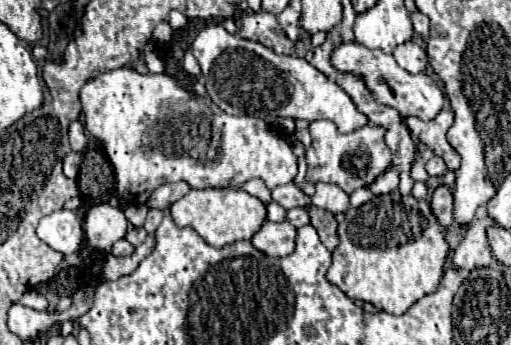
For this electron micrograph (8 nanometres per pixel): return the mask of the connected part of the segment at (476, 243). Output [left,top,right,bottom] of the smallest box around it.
[452,215,494,271]

